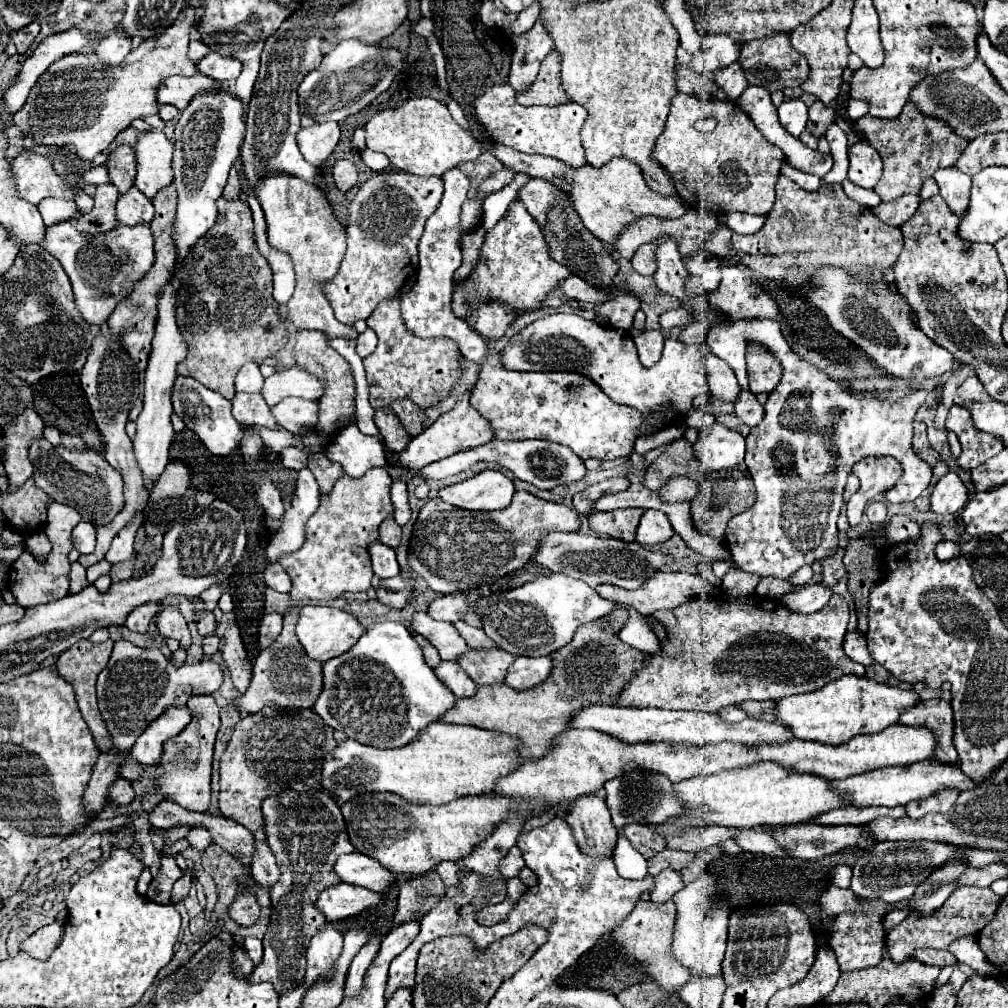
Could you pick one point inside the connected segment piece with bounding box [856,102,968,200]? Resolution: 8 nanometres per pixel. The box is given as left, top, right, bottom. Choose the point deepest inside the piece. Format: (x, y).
(914, 146)

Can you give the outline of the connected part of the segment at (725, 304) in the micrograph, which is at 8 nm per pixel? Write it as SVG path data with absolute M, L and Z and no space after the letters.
M712 258L708 266L722 272L722 282L718 290L710 292L710 302L720 308L724 316L730 320L776 320L776 316L780 316L780 320L784 320L774 299L764 294L762 288L753 286L748 277L748 266L722 266L718 258Z

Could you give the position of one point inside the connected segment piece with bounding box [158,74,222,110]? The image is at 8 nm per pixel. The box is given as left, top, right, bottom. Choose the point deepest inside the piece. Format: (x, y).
(178, 90)

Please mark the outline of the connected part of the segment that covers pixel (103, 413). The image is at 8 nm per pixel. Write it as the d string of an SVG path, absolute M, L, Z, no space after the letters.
M104 322L100 326L100 332L98 336L94 338L94 344L90 348L90 354L88 354L88 360L80 372L80 382L82 382L82 388L86 392L86 398L90 402L90 408L92 408L92 414L94 414L94 420L98 424L98 430L102 434L102 438L106 440L106 452L104 452L104 458L106 462L116 468L120 474L122 474L122 480L124 480L124 500L126 500L126 506L124 510L112 520L110 526L100 526L96 528L98 532L98 544L96 544L96 550L92 554L82 554L78 558L78 562L88 568L96 562L100 562L104 556L106 556L106 550L110 548L110 542L112 538L130 522L130 518L134 516L134 512L142 510L148 502L148 494L142 486L142 472L138 468L138 462L136 462L136 456L134 456L134 448L132 448L132 440L128 438L124 426L128 422L128 412L132 410L136 398L138 398L138 374L140 370L136 368L136 364L132 362L130 354L126 352L126 348L122 346L120 342L120 336L116 332L110 330L108 322Z

